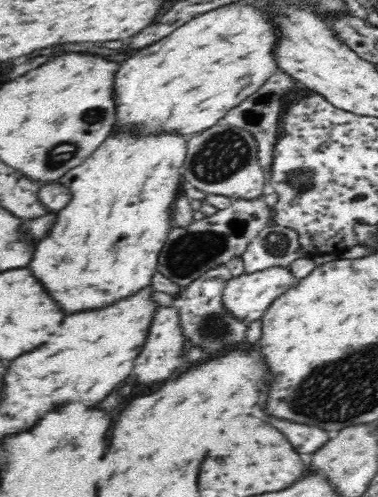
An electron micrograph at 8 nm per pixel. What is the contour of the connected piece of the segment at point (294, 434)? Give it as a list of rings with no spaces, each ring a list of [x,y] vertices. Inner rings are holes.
[[[265,414],[265,416],[266,422],[276,426],[278,430],[282,430],[282,434],[286,434],[288,442],[300,454],[316,452],[316,450],[320,450],[328,442],[328,432],[326,430],[320,430],[316,426],[290,422],[290,420],[284,420],[284,418],[274,418],[274,416],[268,416],[268,414]]]

